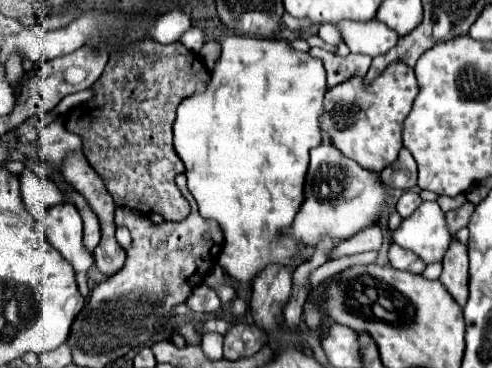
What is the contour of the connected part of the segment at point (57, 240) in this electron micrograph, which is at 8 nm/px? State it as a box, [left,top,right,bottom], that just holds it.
[37,204,93,272]

